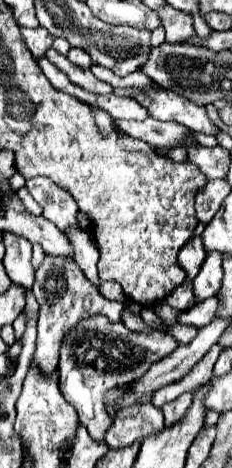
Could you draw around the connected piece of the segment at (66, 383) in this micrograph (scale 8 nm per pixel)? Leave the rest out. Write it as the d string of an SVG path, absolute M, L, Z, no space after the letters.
M104 315L80 319L78 327L70 329L60 347L60 391L64 399L78 411L80 423L88 429L92 439L102 441L112 419L104 407L104 393L128 381L142 377L152 363L170 355L178 343L160 331L136 333L124 327L124 323L112 323Z

